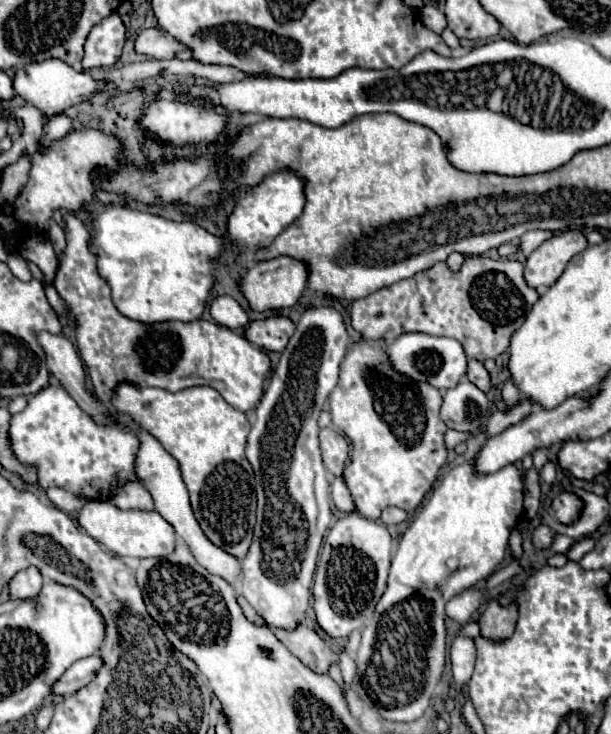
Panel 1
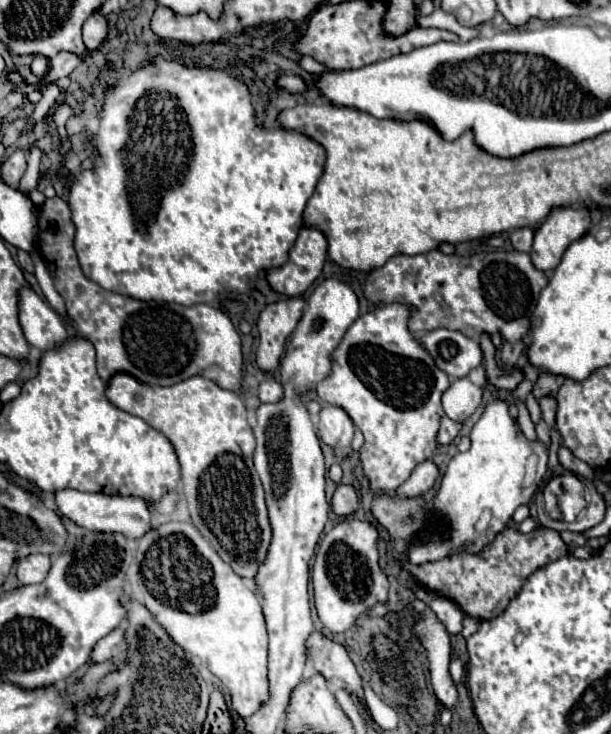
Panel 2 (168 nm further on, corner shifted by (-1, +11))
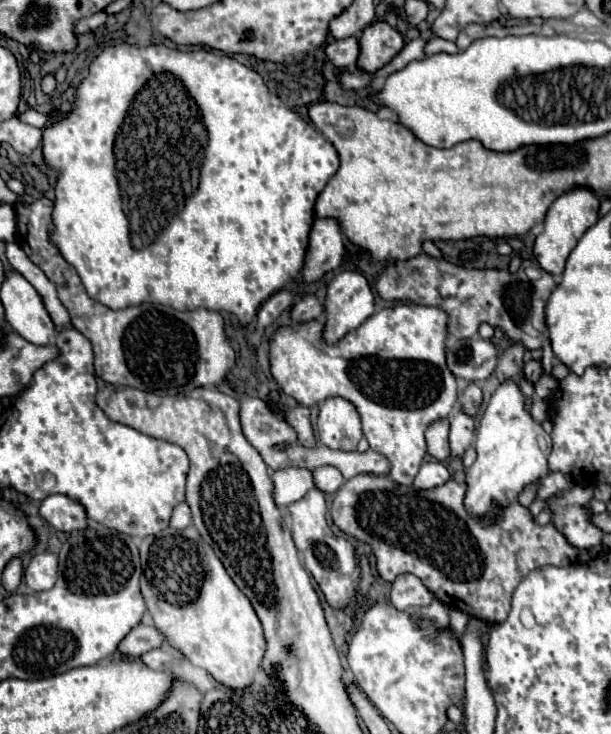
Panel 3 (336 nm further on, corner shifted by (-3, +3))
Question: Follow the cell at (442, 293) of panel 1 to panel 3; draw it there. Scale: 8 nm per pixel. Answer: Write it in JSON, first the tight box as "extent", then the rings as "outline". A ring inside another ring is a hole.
{"extent":[376,253,556,349],"outline":[[[420,253],[408,261],[392,261],[386,271],[380,275],[376,289],[378,295],[386,301],[410,301],[416,305],[440,307],[450,315],[448,331],[454,337],[468,339],[478,333],[480,323],[490,323],[500,327],[510,339],[520,341],[526,349],[540,349],[542,337],[546,335],[544,307],[550,293],[556,289],[556,283],[550,273],[542,271],[542,279],[532,281],[526,277],[526,263],[518,273],[496,271],[496,269],[468,269],[452,265],[444,259],[430,257]],[[528,329],[536,329],[540,335],[532,337]]]}

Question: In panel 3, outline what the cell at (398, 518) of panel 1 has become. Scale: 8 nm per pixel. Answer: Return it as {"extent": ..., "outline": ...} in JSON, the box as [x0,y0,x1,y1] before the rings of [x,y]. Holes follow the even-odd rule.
{"extent":[414,461,450,489],"outline":[[[428,461],[428,463],[422,463],[422,467],[414,479],[414,487],[432,489],[432,487],[446,483],[448,479],[450,479],[450,471],[440,461]]]}

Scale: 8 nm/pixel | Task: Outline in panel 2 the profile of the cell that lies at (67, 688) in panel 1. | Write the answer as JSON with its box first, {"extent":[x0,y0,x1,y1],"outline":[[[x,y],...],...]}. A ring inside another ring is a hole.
{"extent":[90,627,126,663],"outline":[[[116,627],[112,633],[108,633],[102,641],[94,645],[94,653],[90,653],[90,663],[104,663],[110,659],[120,657],[126,651],[126,641],[124,641],[124,631]]]}

